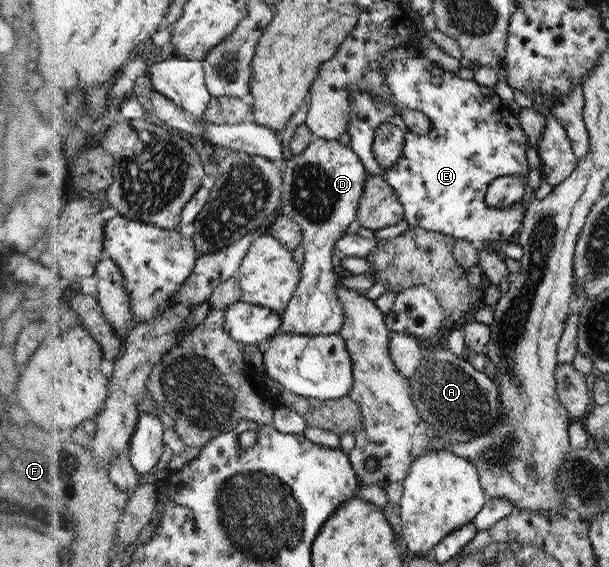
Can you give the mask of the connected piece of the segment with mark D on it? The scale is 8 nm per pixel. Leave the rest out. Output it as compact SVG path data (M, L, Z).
M314 138L301 154L292 158L284 166L285 171L285 202L281 213L287 214L295 220L302 230L302 244L304 263L300 265L303 277L300 286L285 311L284 323L280 328L283 334L335 334L340 332L347 320L344 304L337 295L338 275L333 266L333 252L336 252L336 243L347 234L347 227L359 216L360 200L364 196L367 185L368 169L360 155L351 146L343 145L339 140Z

